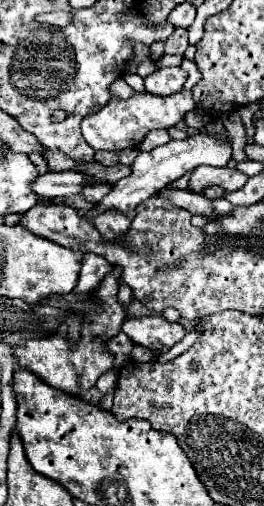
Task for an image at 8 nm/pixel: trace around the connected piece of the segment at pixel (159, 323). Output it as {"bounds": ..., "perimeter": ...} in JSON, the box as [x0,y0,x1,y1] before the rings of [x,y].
{"bounds":[122,315,186,351],"perimeter":[[[160,315],[126,319],[122,331],[136,343],[150,351],[160,351],[162,347],[176,345],[184,335],[186,329],[180,323],[170,323]]]}

